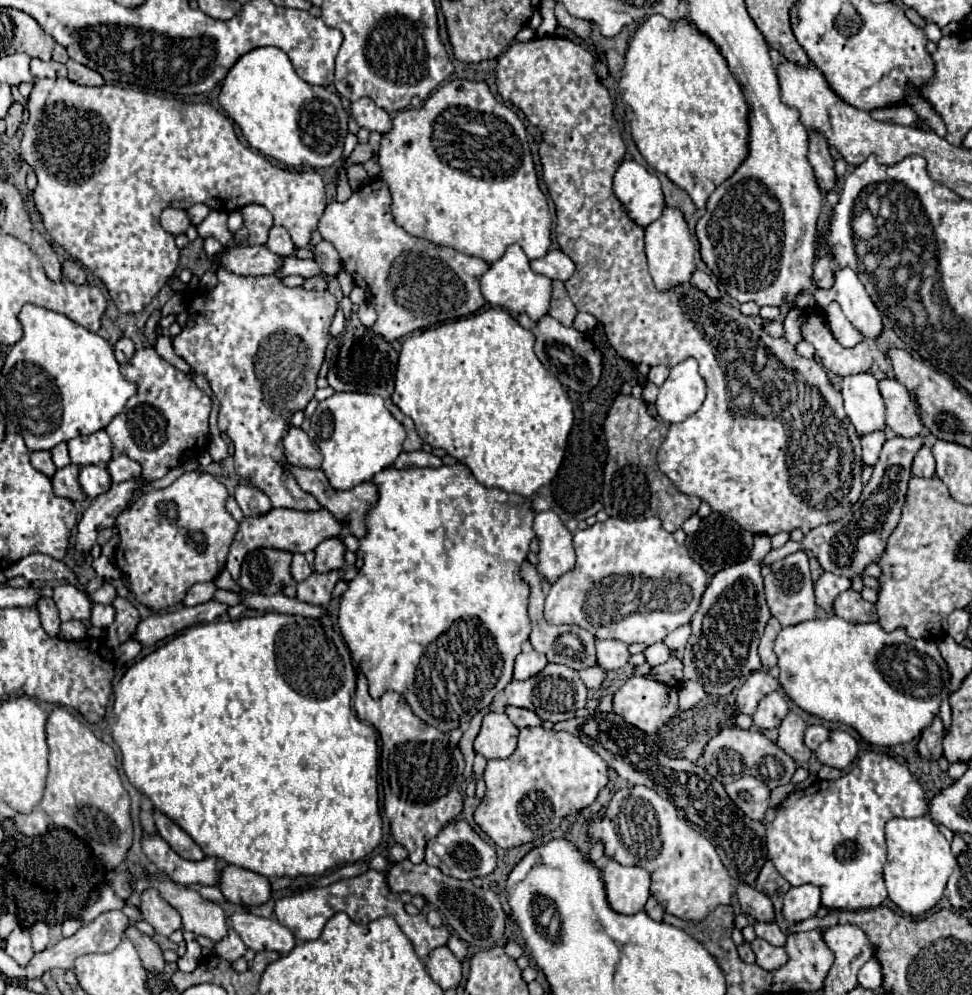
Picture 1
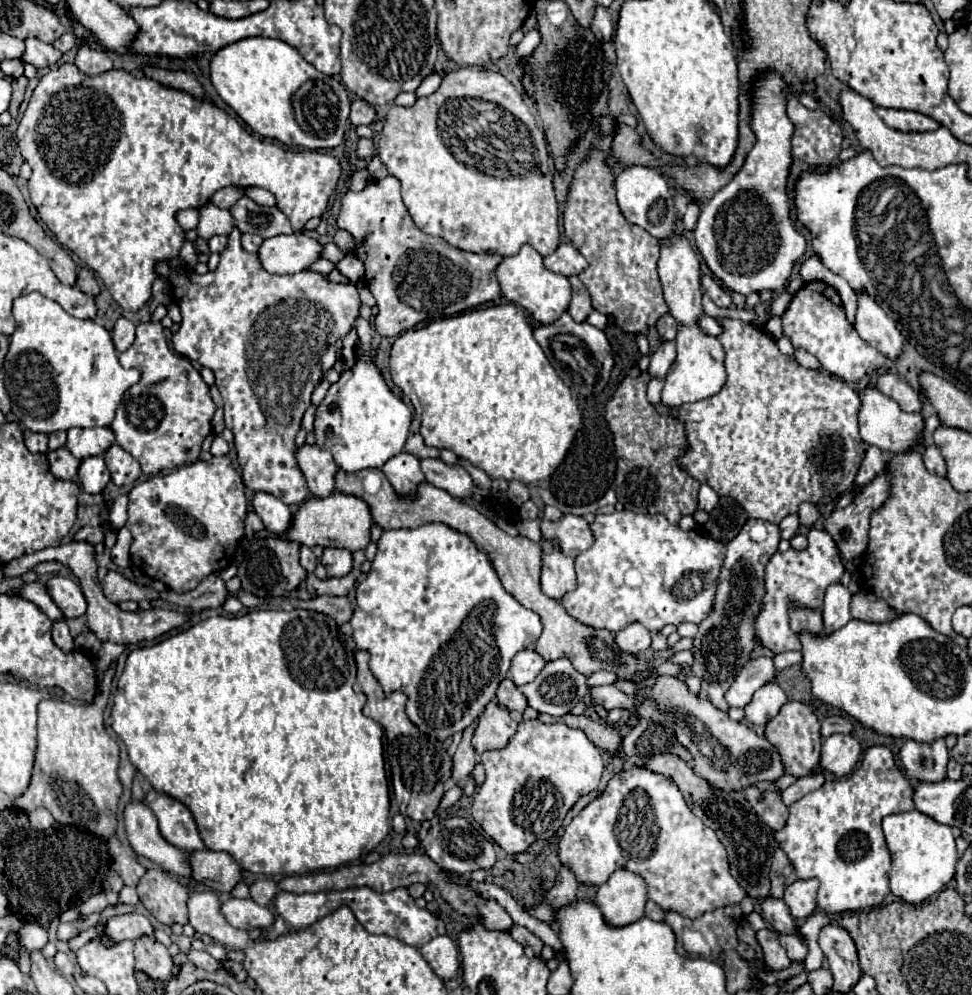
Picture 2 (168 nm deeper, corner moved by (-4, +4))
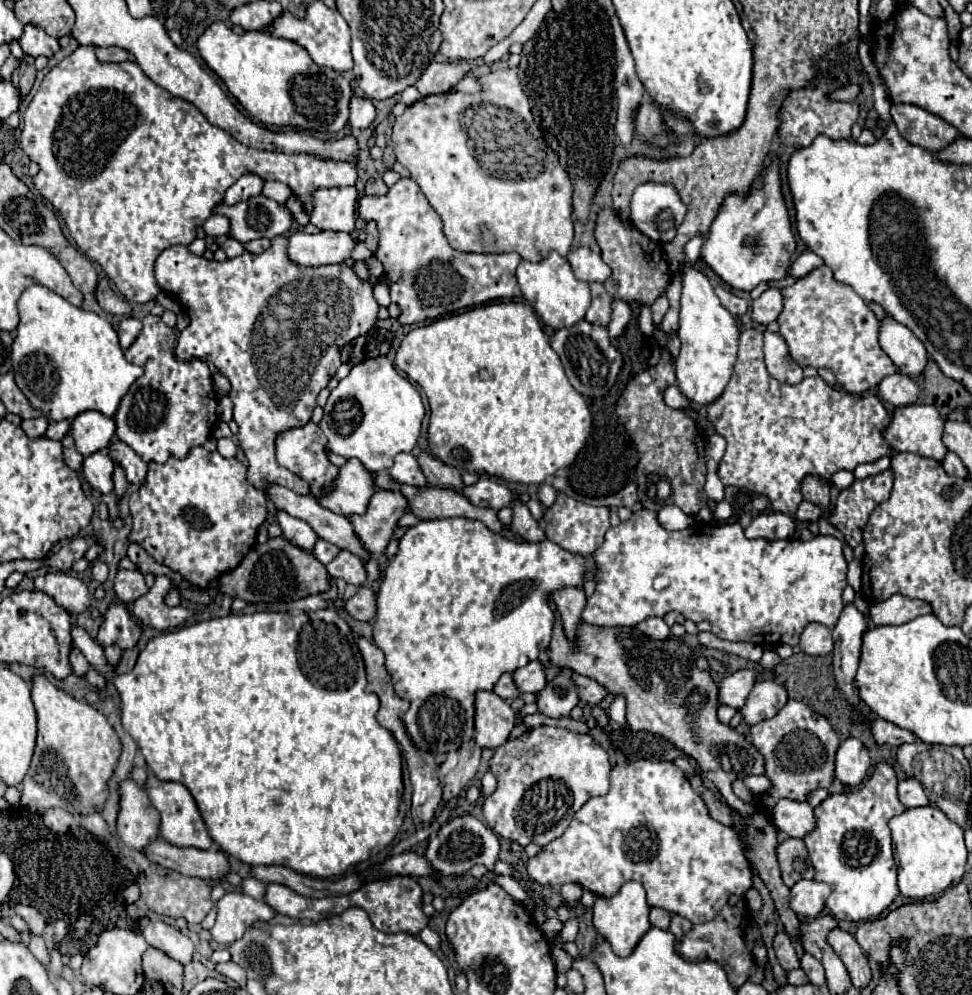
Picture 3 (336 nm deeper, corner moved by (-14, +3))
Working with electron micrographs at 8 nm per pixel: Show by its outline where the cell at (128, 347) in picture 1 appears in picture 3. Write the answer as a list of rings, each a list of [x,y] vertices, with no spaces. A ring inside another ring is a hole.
[[[136,317],[122,319],[122,323],[118,327],[118,337],[120,337],[120,347],[124,351],[136,341],[136,337],[140,335],[140,329],[142,329],[142,321],[140,319],[136,319]]]

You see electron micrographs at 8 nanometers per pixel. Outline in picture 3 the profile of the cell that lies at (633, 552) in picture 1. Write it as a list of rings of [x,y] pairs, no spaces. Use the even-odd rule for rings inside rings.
[[[640,509],[628,521],[612,527],[604,543],[592,555],[596,565],[596,589],[582,611],[582,619],[602,627],[634,627],[648,617],[664,617],[670,611],[682,613],[694,623],[710,621],[714,635],[728,641],[748,641],[756,645],[796,647],[800,633],[812,621],[834,627],[846,583],[846,559],[842,543],[832,535],[816,535],[810,541],[746,539],[740,523],[732,525],[692,525],[684,531],[668,531],[656,521],[656,513]],[[656,577],[668,577],[664,589],[654,589]]]

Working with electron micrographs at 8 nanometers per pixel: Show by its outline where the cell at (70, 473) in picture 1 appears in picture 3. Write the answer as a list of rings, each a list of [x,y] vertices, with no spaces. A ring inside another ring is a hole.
[[[66,435],[66,437],[62,439],[62,445],[64,445],[64,463],[66,463],[70,469],[80,471],[80,469],[82,469],[82,461],[84,461],[84,457],[76,451],[72,437]]]

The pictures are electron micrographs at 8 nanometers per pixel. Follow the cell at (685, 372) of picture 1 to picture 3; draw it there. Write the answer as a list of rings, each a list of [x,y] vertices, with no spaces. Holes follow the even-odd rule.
[[[686,265],[682,271],[682,299],[680,299],[680,329],[682,341],[680,357],[676,359],[676,385],[688,401],[708,405],[718,399],[732,377],[738,351],[738,335],[734,317],[720,305],[710,281],[698,269]]]

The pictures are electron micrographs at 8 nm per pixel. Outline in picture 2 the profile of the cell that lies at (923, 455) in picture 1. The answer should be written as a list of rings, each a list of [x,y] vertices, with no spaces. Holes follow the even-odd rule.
[[[930,444],[930,446],[924,450],[924,464],[926,464],[926,468],[928,468],[930,474],[946,476],[946,462],[944,462],[938,446]]]

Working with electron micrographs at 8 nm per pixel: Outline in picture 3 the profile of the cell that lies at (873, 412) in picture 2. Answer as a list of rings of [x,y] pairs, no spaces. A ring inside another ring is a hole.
[[[908,405],[908,407],[896,407],[892,409],[892,419],[884,429],[884,441],[890,445],[894,453],[918,453],[922,457],[930,457],[936,461],[942,461],[944,455],[948,453],[946,445],[942,443],[942,431],[944,431],[944,421],[936,407],[930,405]]]

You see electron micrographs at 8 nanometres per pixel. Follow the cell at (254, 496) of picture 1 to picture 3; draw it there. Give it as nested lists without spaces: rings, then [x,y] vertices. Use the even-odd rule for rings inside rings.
[[[278,511],[276,519],[278,519],[278,525],[282,527],[282,535],[292,545],[298,545],[298,547],[302,547],[306,551],[312,551],[318,537],[316,537],[316,533],[312,531],[312,527],[306,521],[296,519],[296,517],[292,517],[292,515],[284,513],[284,511]]]

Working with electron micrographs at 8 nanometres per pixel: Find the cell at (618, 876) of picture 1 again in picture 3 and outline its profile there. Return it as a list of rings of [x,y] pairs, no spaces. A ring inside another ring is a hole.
[[[626,881],[616,895],[596,899],[596,903],[594,903],[594,927],[604,939],[610,941],[616,955],[626,957],[628,953],[632,953],[632,949],[640,941],[640,937],[650,929],[648,913],[650,913],[650,905],[646,901],[644,887],[638,881]]]

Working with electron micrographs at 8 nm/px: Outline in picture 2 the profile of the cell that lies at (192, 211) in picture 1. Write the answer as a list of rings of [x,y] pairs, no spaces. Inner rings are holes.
[[[226,186],[226,188],[218,190],[212,196],[212,202],[218,208],[232,208],[236,204],[236,200],[240,200],[242,196],[244,196],[244,188],[240,188],[240,186]]]

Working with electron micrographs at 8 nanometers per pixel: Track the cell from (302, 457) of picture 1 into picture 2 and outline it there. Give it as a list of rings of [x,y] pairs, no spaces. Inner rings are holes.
[[[304,444],[296,450],[296,460],[314,498],[328,498],[330,494],[334,494],[334,476],[340,468],[330,452]]]

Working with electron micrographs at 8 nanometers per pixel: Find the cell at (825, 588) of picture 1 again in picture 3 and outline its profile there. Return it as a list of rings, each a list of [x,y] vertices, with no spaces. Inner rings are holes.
[[[854,603],[844,605],[840,619],[836,627],[832,629],[832,639],[834,639],[832,669],[834,669],[836,683],[842,695],[852,705],[860,703],[852,681],[854,681],[858,659],[860,659],[860,645],[862,645],[860,637],[866,629],[868,629],[868,619],[856,609]]]

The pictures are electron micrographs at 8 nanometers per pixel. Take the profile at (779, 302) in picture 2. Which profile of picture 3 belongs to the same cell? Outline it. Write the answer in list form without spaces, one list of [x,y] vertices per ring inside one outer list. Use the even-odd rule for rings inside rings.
[[[768,289],[758,299],[752,301],[752,319],[756,323],[776,321],[778,315],[782,313],[782,307],[784,307],[784,297],[780,289]]]

